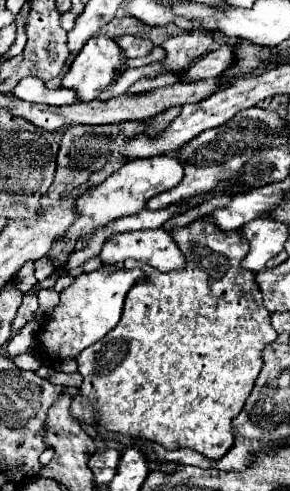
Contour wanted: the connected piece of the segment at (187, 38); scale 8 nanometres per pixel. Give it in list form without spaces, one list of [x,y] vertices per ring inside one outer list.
[[[193,22],[191,30],[185,30],[183,34],[173,36],[161,44],[167,50],[167,58],[163,62],[167,74],[161,74],[157,78],[143,78],[135,82],[129,92],[145,92],[157,86],[179,82],[179,72],[185,70],[191,64],[191,60],[203,56],[211,44],[213,44],[213,34],[207,34],[207,30],[199,26],[199,22]]]

